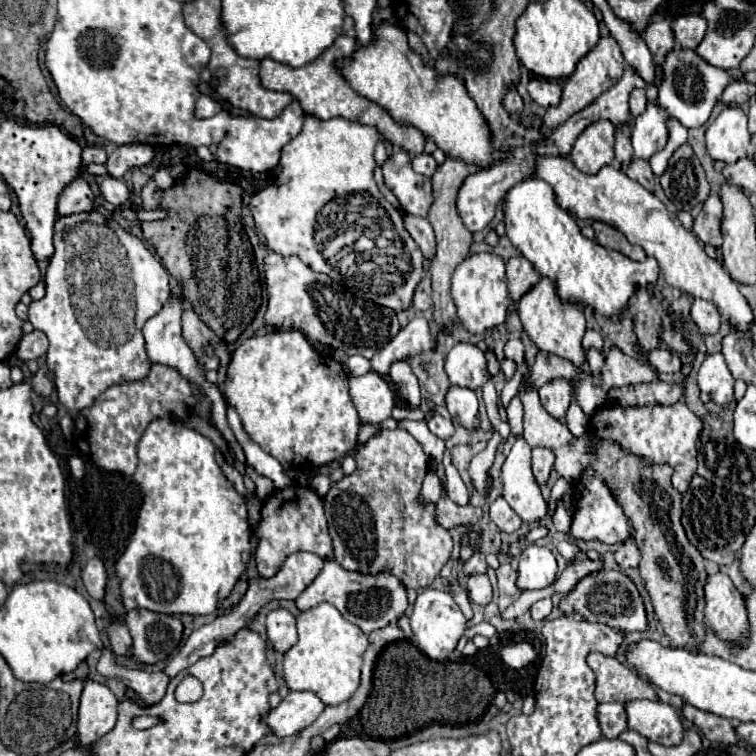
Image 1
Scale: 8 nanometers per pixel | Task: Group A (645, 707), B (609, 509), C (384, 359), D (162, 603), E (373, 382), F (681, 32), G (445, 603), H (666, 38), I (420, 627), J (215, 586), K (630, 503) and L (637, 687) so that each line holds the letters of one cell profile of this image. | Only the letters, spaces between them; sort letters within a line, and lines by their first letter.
A
B
C
D J
E
F
G I
H
K
L

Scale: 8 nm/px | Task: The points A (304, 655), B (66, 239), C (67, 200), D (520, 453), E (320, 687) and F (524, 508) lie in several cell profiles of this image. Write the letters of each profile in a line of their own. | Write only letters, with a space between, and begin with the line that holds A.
A E
B
C
D F

